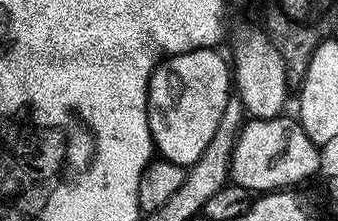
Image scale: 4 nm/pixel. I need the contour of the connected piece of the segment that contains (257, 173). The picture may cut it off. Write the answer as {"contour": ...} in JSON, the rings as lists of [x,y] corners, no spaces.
{"contour":[[[282,116],[270,121],[252,119],[241,130],[233,153],[230,181],[252,194],[278,193],[299,188],[321,170],[322,147],[314,144],[296,117]]]}

